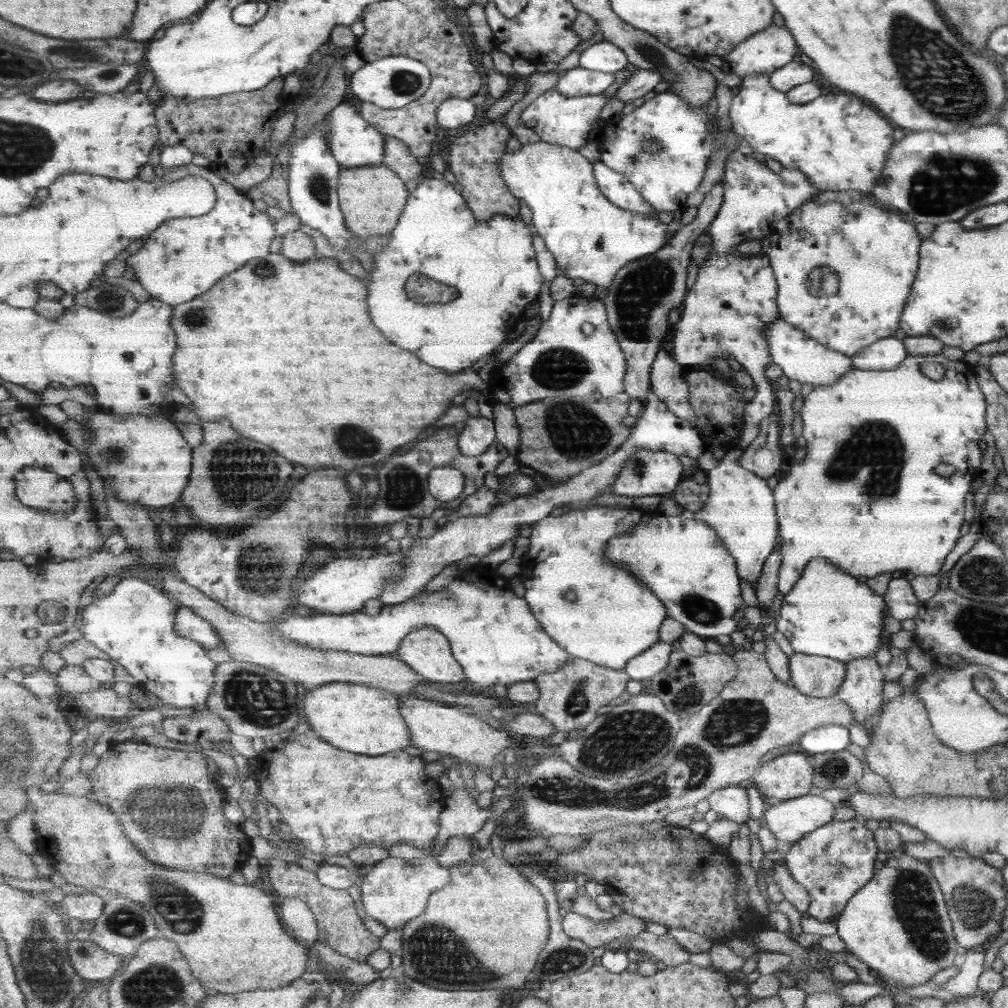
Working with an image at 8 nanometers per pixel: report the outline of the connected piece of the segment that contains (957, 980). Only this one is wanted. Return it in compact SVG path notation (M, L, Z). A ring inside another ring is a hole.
M968 950L964 964L958 967L958 973L943 984L946 992L956 996L956 1000L979 994L978 980L984 972L984 951Z

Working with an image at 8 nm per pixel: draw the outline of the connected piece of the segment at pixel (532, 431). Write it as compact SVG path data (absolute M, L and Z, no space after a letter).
M624 391L614 398L602 396L596 399L594 395L552 397L516 407L518 423L522 429L522 450L513 461L513 465L522 464L535 469L556 482L567 482L570 478L588 471L612 456L631 439L633 426L624 424L624 418L630 416L630 402L632 402L632 395Z

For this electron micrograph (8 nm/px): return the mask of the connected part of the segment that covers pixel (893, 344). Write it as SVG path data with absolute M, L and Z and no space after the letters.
M882 338L852 357L852 369L885 371L895 369L907 356L902 340Z

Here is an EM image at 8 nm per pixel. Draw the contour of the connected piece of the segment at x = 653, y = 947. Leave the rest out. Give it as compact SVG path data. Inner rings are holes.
M644 930L640 932L640 936L634 936L630 940L629 947L647 953L655 960L664 962L668 967L690 963L691 953L668 934L658 936L650 930Z

